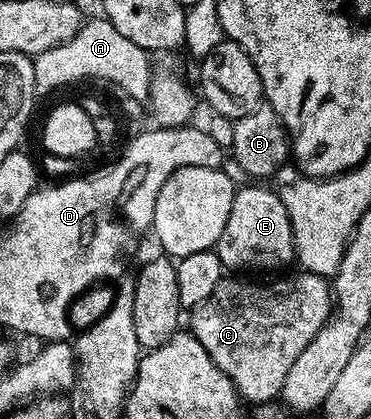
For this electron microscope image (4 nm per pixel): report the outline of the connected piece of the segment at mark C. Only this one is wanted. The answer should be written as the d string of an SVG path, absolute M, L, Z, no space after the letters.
M298 271L292 277L279 277L272 285L262 285L259 281L242 281L242 276L227 275L213 295L205 299L195 309L190 310L189 331L197 339L209 357L233 383L240 398L247 403L276 400L282 394L285 375L293 368L293 362L301 356L301 351L313 343L313 335L321 331L325 322L331 320L333 312L333 289L328 278L318 277L315 273Z

